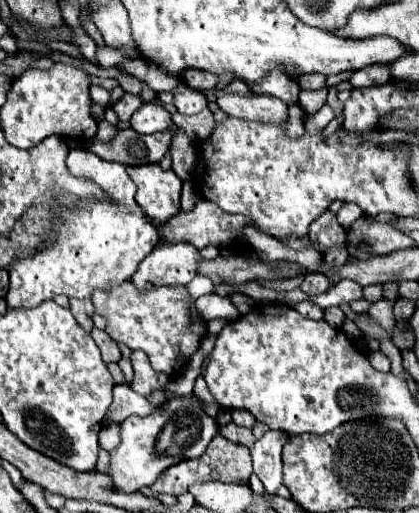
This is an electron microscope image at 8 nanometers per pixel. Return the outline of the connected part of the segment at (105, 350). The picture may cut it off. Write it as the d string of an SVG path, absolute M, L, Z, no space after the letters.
M93 328L93 330L91 330L91 336L93 336L95 344L99 346L105 364L107 364L107 362L117 362L117 360L121 360L121 350L119 350L117 342L113 342L103 330Z

